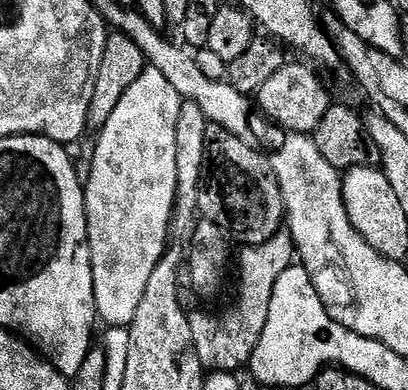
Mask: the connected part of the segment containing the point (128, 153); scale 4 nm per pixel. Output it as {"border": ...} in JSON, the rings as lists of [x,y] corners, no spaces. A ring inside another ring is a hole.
{"border":[[[146,68],[126,92],[122,92],[122,100],[110,112],[110,120],[106,120],[104,126],[99,127],[100,139],[96,142],[96,151],[92,154],[92,167],[86,170],[86,181],[84,182],[84,203],[86,204],[86,224],[88,225],[88,247],[90,248],[90,264],[92,265],[92,275],[94,276],[94,300],[96,301],[96,312],[99,321],[105,327],[129,327],[132,325],[134,316],[138,312],[138,304],[142,304],[142,292],[146,292],[146,283],[150,281],[150,276],[154,276],[154,268],[162,260],[164,251],[170,245],[168,232],[173,229],[173,214],[176,206],[176,189],[178,188],[178,118],[182,99],[180,94],[174,90],[173,85],[158,72],[151,68]]]}

